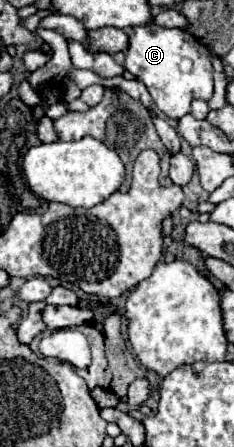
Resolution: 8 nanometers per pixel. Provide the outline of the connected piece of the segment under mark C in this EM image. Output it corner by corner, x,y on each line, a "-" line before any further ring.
154,23
134,27
130,33
130,47
124,61
126,71
140,79
150,91
156,109
166,117
180,119
190,111
192,99
210,99
212,97
212,63
206,45
182,29
166,29

